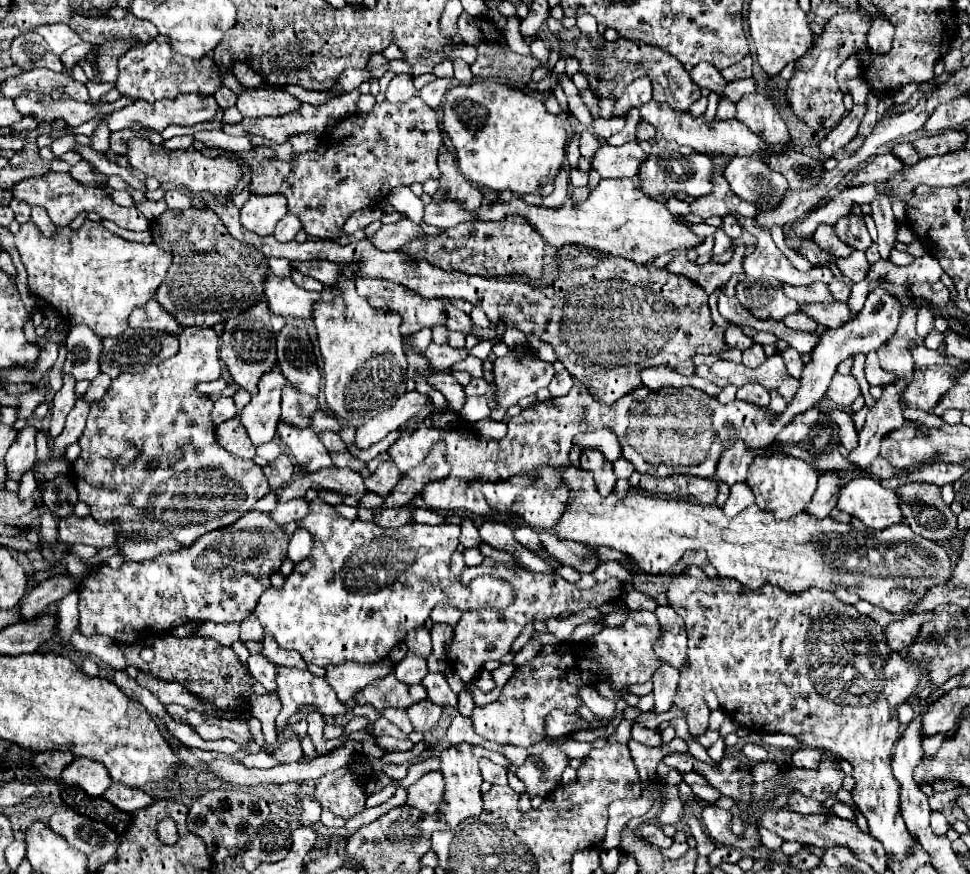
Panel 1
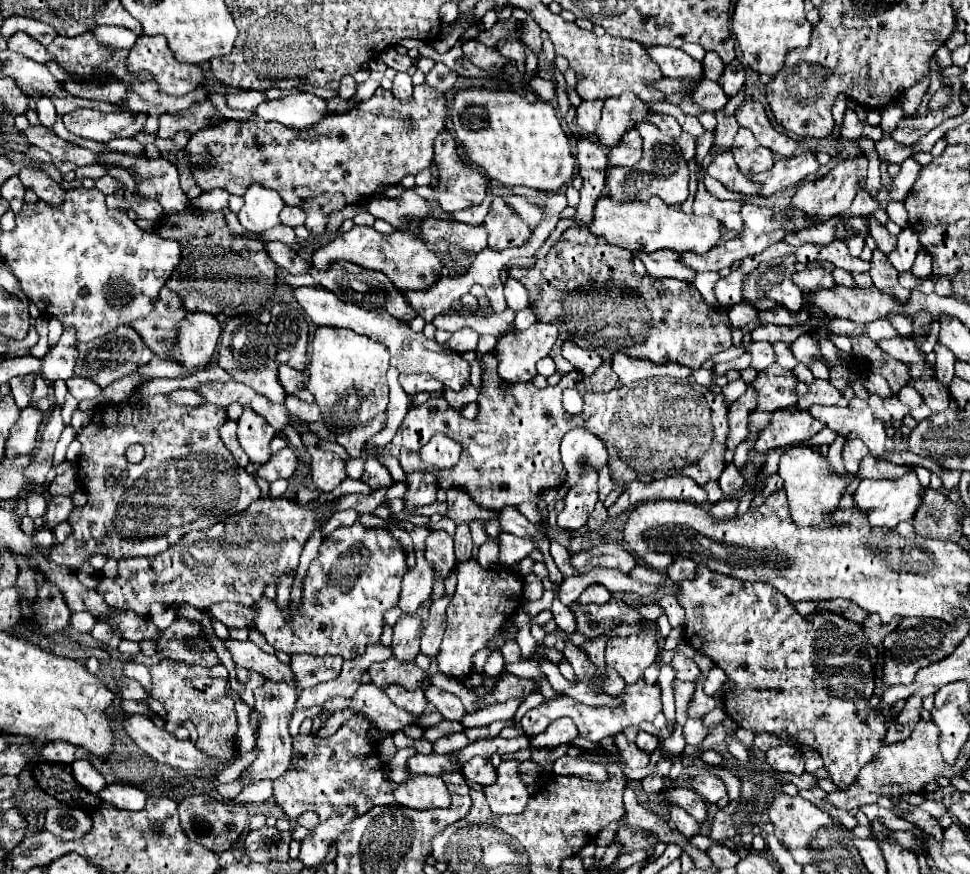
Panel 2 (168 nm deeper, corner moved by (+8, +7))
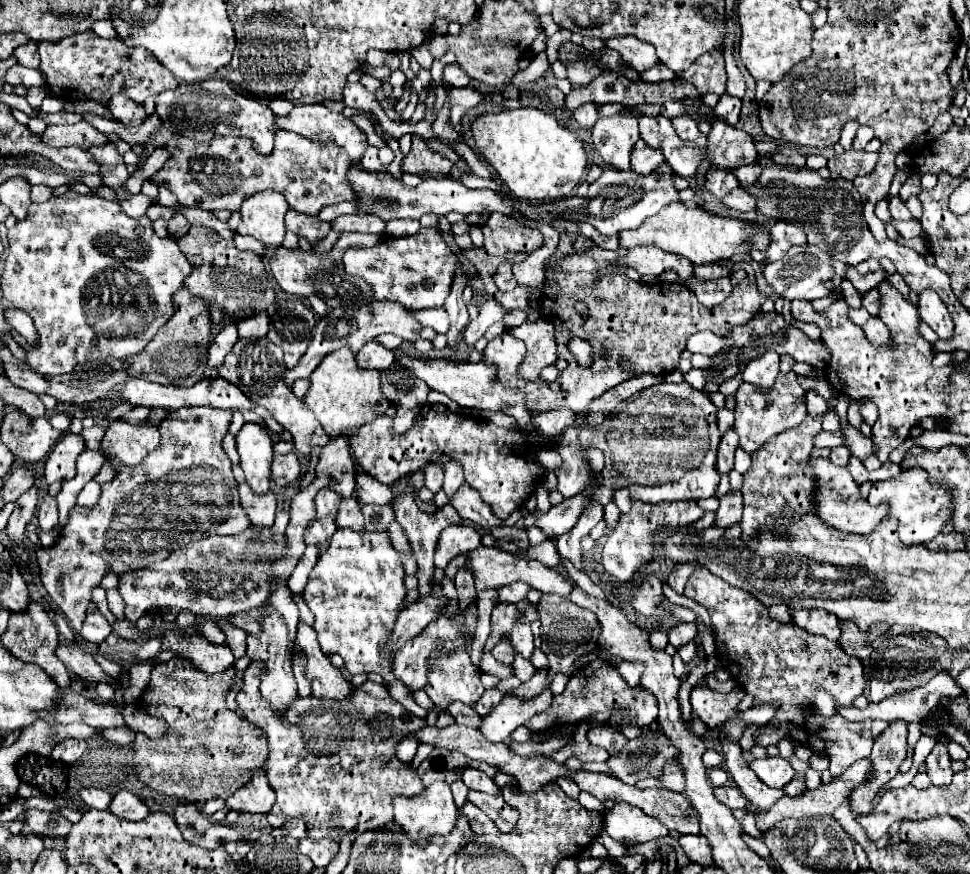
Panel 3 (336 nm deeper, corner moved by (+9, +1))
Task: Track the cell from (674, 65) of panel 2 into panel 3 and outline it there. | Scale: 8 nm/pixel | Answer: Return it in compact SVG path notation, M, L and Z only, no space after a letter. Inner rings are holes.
M622 36L622 38L608 40L606 48L616 50L622 56L622 60L632 64L632 68L638 70L638 72L660 64L660 60L658 60L658 56L654 52L654 46L648 44L648 42L642 42L642 40L634 38L634 36Z

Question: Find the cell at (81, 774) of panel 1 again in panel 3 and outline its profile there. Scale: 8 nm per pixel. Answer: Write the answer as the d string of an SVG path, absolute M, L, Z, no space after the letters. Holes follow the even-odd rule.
M84 788L80 792L82 800L90 806L90 808L98 808L98 810L108 810L108 804L112 800L112 796L104 790L96 790L96 788Z

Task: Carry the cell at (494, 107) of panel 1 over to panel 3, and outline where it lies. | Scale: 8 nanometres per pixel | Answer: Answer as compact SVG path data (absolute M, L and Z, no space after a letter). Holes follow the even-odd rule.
M538 108L490 112L476 118L470 128L480 156L496 170L498 178L518 200L552 202L568 198L584 178L588 164L584 144L548 112Z

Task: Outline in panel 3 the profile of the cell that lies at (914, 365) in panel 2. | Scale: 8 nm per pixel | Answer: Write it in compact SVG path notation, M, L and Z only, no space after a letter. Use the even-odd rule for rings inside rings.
M870 318L864 326L862 326L862 330L864 330L864 334L866 334L866 338L868 338L868 342L872 344L872 346L884 346L884 344L888 344L888 338L890 338L890 332L888 332L888 328L886 328L886 324L880 320L880 318Z

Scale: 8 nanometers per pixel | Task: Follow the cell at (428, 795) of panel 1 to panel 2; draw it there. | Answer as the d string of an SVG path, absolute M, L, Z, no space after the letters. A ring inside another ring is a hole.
M411 774L405 782L401 782L395 790L395 800L401 806L415 810L431 810L431 808L449 808L449 792L441 776L431 774Z

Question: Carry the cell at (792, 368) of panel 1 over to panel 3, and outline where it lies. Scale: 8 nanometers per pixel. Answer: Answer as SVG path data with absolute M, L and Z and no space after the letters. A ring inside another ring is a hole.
M808 392L808 414L810 416L826 416L828 414L828 402L816 394L816 392Z

